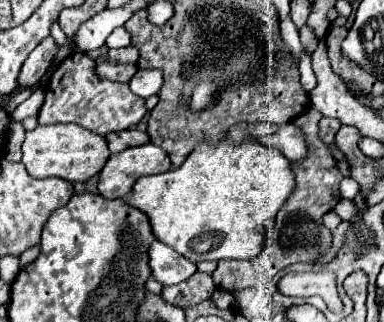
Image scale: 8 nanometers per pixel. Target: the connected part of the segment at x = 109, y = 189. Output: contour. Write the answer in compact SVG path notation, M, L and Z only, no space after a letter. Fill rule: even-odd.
M153 143L125 149L111 155L99 173L99 193L107 199L125 199L141 175L155 175L171 169L169 155Z

